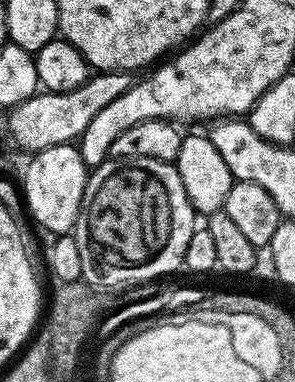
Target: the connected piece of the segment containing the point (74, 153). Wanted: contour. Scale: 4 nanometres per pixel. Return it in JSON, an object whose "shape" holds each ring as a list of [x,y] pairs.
{"shape":[[[75,144],[54,146],[38,151],[35,158],[26,163],[21,174],[21,193],[25,199],[28,215],[36,223],[40,222],[51,236],[70,234],[74,231],[75,221],[85,196],[85,184],[89,167],[81,160],[79,147]]]}

